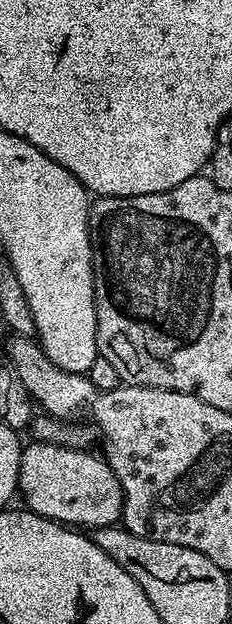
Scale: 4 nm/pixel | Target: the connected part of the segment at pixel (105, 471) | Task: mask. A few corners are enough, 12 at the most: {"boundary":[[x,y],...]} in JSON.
{"boundary":[[27,443],[19,493],[34,514],[117,525],[120,482],[84,448]]}

